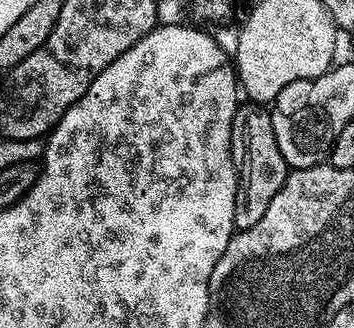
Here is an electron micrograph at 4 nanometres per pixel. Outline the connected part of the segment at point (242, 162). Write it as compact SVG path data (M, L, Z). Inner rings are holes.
M250 101L240 102L239 108L233 113L231 156L235 162L235 171L239 174L235 198L235 229L244 231L265 217L269 201L277 197L289 174L285 157L281 157L281 148L277 146L277 136L273 133L271 112L266 106Z

